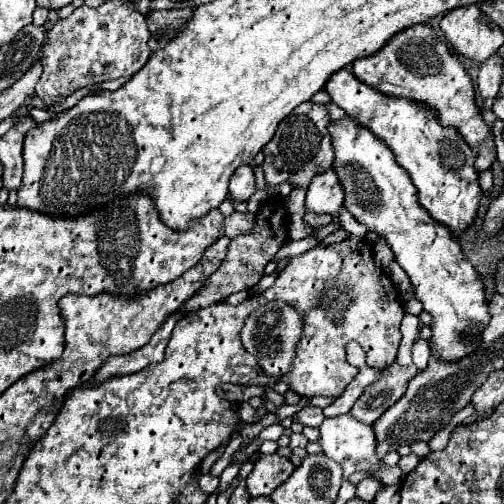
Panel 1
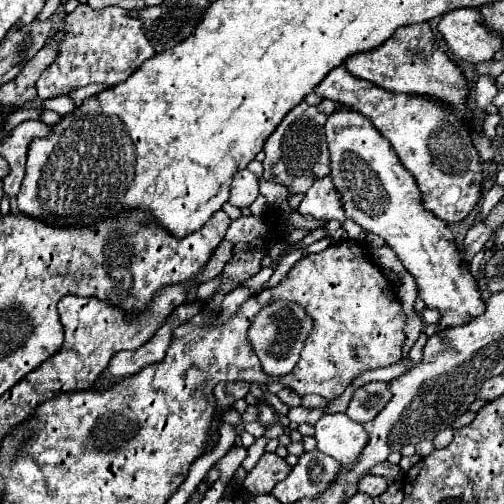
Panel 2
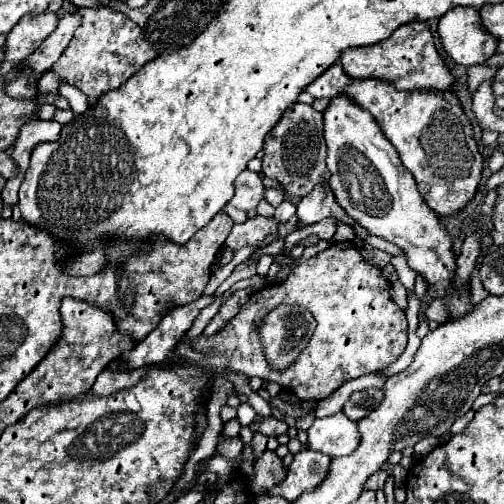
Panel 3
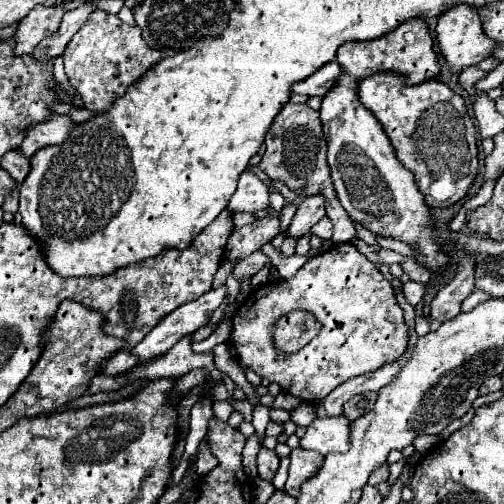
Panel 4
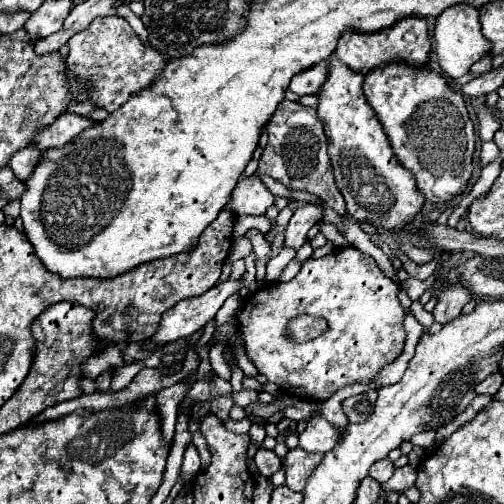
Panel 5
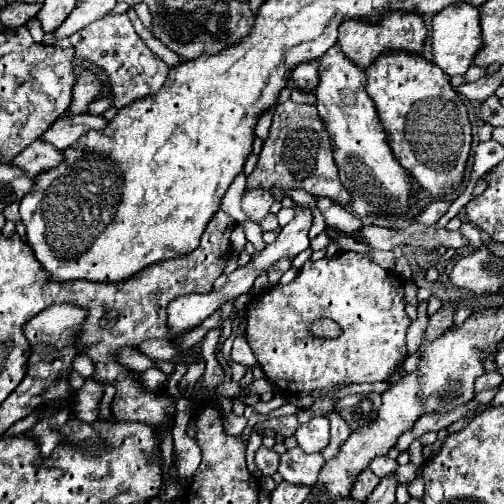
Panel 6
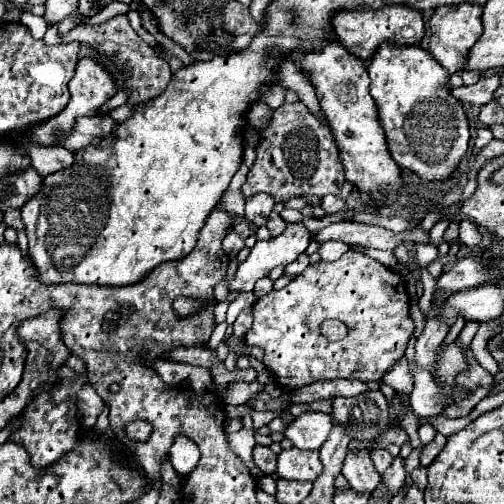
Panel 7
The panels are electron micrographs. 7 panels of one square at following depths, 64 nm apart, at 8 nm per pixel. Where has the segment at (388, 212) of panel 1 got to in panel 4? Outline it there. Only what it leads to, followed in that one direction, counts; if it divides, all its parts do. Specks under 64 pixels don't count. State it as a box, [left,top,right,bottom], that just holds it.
[320,76,448,272]

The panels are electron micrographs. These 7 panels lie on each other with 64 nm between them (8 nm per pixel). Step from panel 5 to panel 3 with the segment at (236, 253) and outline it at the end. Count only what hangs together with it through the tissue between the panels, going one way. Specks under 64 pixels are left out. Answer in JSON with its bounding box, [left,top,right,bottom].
[226,216,278,252]

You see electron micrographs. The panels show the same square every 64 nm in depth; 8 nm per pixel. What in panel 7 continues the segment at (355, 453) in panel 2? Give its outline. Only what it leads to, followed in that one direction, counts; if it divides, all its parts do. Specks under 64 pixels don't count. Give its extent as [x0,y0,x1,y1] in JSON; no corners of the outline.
[284,412,332,450]

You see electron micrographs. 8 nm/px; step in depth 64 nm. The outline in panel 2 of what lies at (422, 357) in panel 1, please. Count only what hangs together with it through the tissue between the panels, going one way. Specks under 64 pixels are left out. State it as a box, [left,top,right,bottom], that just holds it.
[410,332,426,364]

